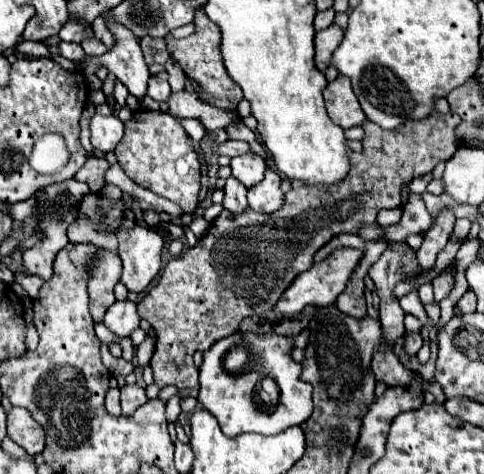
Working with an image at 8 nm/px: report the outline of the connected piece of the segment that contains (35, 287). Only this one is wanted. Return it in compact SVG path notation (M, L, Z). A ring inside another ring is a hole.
M16 274L16 280L22 284L22 288L30 294L30 298L32 300L36 300L36 296L38 296L38 290L42 288L42 278L36 278L36 276L32 276L32 274Z

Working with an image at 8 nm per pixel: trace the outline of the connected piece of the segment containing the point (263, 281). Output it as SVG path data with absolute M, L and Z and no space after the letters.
M436 110L424 120L408 120L394 130L384 130L366 120L362 124L362 152L350 152L350 172L342 184L334 184L334 188L294 188L286 194L284 206L272 214L258 214L248 208L244 214L222 212L216 220L212 220L206 238L202 238L196 248L172 258L162 270L158 284L152 286L150 292L138 302L140 318L148 320L156 332L156 352L150 362L154 384L158 388L176 386L180 390L198 388L198 368L192 360L194 352L206 352L216 340L234 334L244 318L272 310L292 280L312 266L312 256L316 250L322 248L332 236L340 232L356 234L360 226L376 224L376 214L382 208L402 206L404 182L424 176L432 172L438 162L452 158L456 152L458 124L458 114L440 114Z

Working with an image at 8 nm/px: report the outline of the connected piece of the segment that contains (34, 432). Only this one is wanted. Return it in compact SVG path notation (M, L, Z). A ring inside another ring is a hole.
M18 406L8 412L8 438L32 456L40 454L46 444L44 428L30 416L28 410Z

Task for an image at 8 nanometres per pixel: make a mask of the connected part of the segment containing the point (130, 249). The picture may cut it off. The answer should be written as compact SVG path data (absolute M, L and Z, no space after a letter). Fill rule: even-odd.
M134 226L130 230L120 230L118 242L118 256L122 260L120 282L132 292L144 292L162 266L162 236L144 226Z

